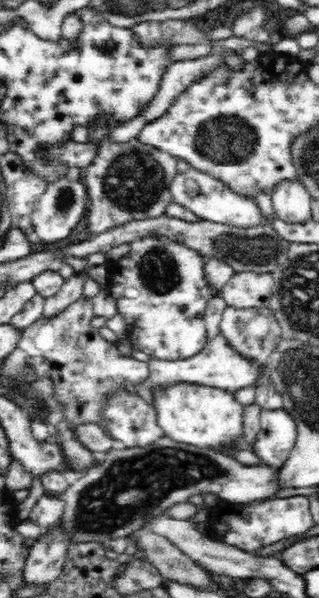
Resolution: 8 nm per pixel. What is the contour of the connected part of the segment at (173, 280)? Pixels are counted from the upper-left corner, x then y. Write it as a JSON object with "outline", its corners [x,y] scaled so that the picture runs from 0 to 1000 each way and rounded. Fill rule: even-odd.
{"outline":[[[458,388],[408,401],[404,408],[401,423],[370,433],[364,455],[345,458],[335,478],[392,533],[398,560],[417,567],[423,582],[470,594],[476,602],[552,604],[614,594],[652,567],[639,520],[652,500],[668,495],[636,460],[630,425],[545,395],[489,388]]]}

